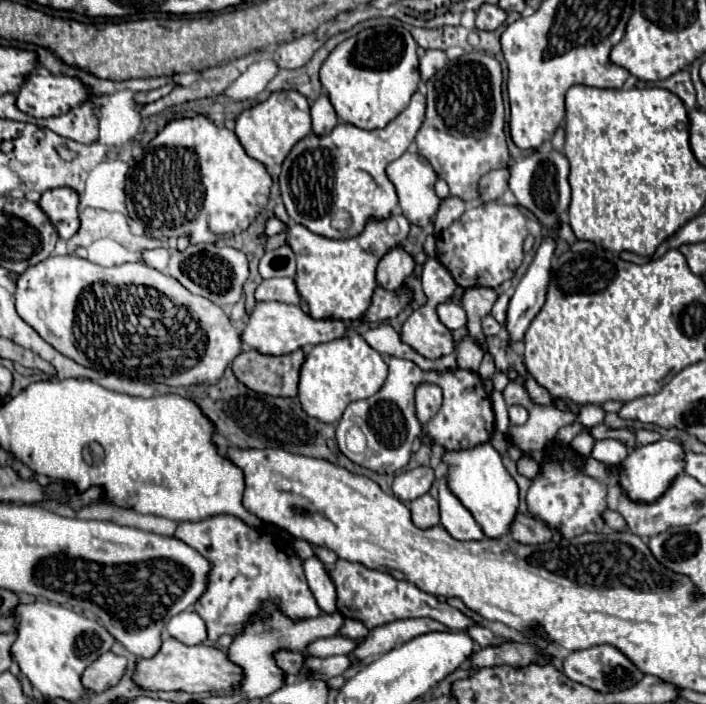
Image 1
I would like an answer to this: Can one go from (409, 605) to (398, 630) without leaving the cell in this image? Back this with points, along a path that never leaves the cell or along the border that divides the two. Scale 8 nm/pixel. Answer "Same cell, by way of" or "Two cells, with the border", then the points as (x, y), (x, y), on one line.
Two cells, with the border (369, 630), (392, 621), (411, 618), (435, 619), (443, 623), (449, 630)

